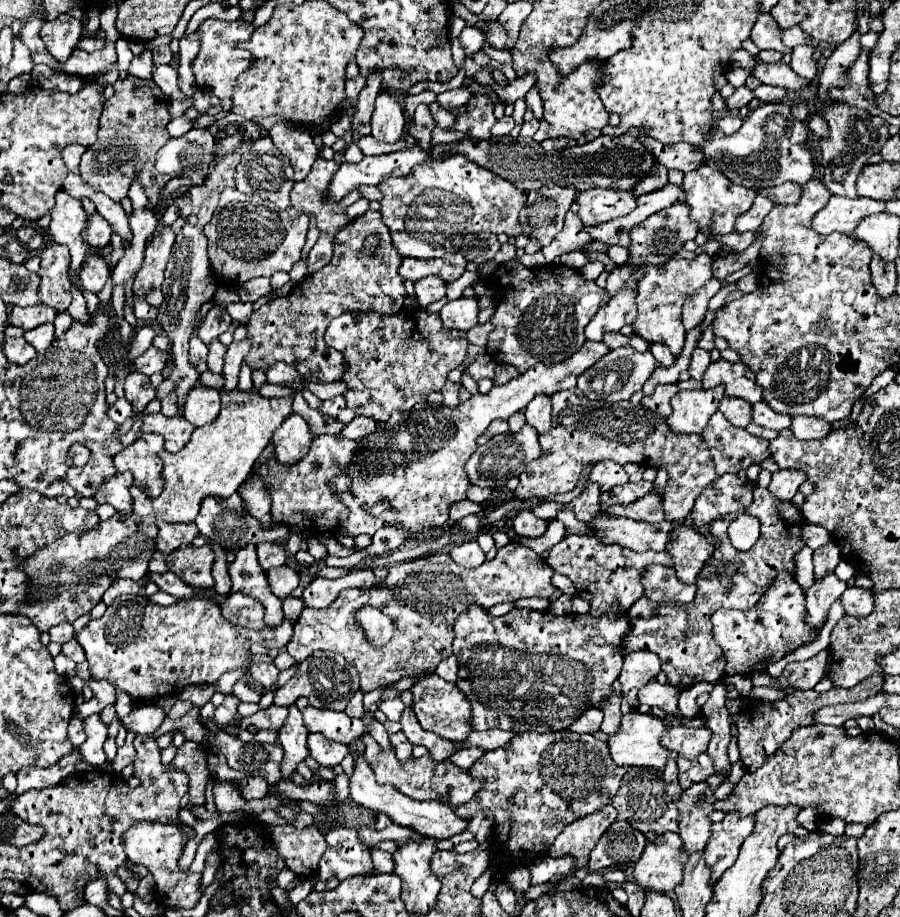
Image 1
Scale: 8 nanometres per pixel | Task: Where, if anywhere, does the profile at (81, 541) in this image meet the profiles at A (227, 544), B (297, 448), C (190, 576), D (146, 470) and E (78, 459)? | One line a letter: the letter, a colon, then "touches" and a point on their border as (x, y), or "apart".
A: touches (208, 496)
B: touches (279, 426)
C: touches (149, 560)
D: touches (160, 461)
E: apart

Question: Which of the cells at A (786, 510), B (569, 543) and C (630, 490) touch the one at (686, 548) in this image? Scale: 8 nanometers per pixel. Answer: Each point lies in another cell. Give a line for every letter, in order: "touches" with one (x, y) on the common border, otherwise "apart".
A: touches (705, 565)
B: touches (671, 557)
C: apart

